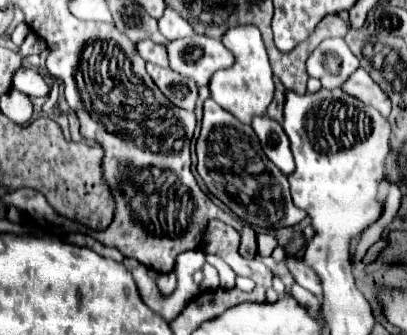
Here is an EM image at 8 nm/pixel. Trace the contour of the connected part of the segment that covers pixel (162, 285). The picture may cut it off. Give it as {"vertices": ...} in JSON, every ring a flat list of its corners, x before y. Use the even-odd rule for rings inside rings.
{"vertices":[[172,270,172,272,168,272,168,274,162,274,160,280,158,280,158,288,160,288,162,294,174,292,174,288,176,288,176,272]]}

